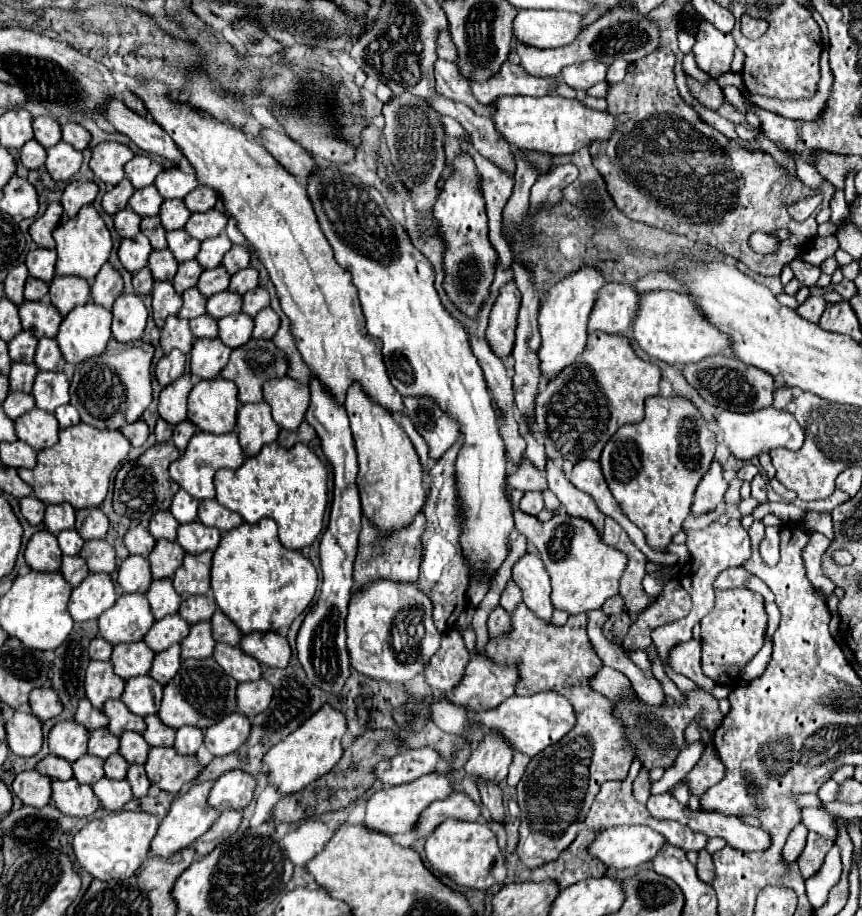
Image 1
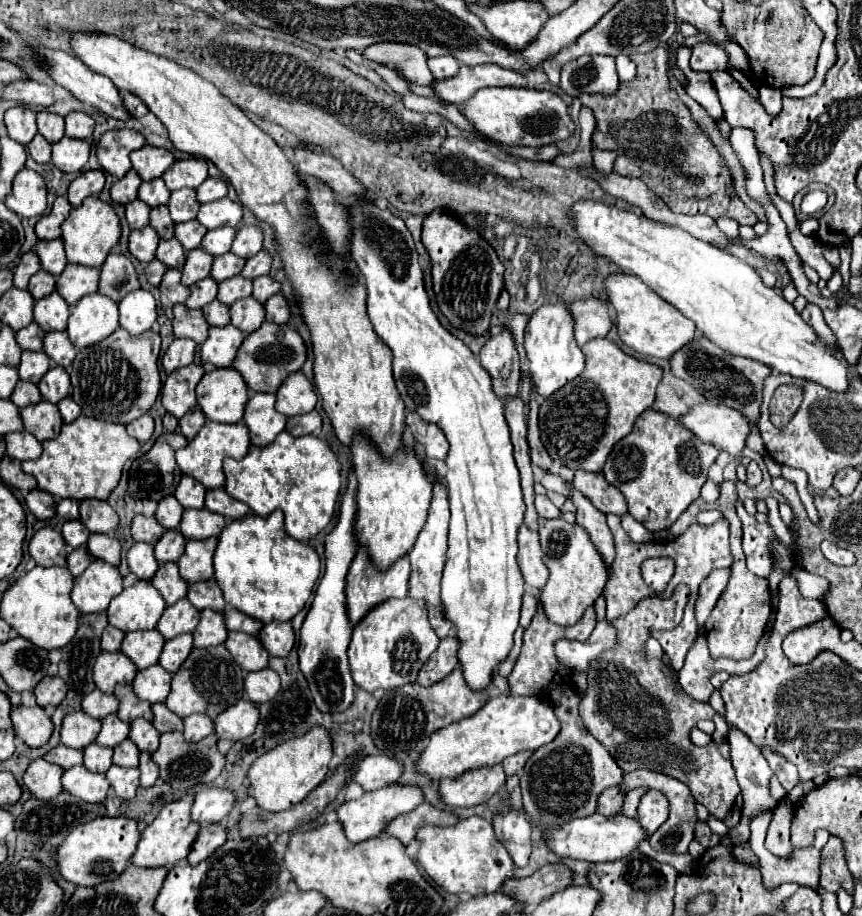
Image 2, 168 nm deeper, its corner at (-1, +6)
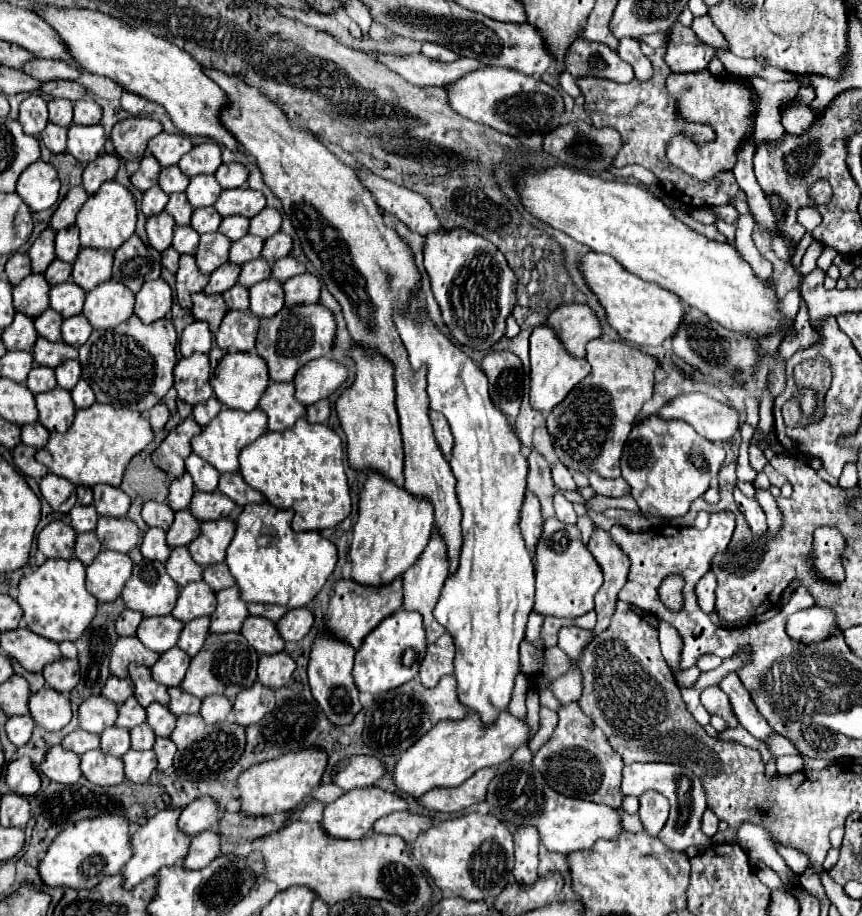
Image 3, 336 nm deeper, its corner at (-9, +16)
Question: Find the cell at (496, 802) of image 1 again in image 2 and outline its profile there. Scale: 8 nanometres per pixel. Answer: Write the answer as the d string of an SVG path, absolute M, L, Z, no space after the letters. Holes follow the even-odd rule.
M511 810L493 818L493 828L499 842L507 848L515 866L527 866L531 856L531 824L525 814Z

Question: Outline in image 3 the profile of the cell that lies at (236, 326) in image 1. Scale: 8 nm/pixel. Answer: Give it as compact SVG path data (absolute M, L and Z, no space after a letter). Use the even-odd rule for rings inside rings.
M263 280L249 288L249 310L259 318L271 318L283 308L283 288L275 280Z

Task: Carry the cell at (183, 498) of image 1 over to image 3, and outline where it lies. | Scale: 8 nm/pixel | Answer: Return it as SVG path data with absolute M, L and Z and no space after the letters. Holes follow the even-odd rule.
M191 454L187 460L185 460L185 468L187 472L191 474L193 478L193 484L197 490L201 492L215 492L217 490L217 484L219 484L219 472L207 464L205 460L201 460L199 456Z

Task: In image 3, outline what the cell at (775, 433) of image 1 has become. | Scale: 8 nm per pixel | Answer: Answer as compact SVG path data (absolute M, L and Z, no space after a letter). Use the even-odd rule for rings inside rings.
M693 392L683 394L667 402L659 412L665 420L683 420L695 428L695 432L707 440L731 440L741 424L737 408L727 406L707 394Z

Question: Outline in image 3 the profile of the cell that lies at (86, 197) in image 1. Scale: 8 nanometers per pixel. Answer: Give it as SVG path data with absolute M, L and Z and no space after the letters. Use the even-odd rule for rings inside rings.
M103 154L97 160L93 160L85 172L83 172L83 188L91 196L99 190L99 186L107 180L113 180L115 172L119 168L119 160L115 154Z

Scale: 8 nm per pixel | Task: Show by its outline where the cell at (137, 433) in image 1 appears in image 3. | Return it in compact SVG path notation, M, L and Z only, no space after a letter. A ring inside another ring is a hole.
M159 402L159 404L155 404L149 412L143 413L143 415L147 416L147 422L151 424L153 432L157 432L157 430L161 430L165 426L165 422L169 418L169 410L167 410L167 406L163 402Z

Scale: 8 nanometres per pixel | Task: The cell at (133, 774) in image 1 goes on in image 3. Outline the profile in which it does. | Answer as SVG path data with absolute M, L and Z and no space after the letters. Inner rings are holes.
M157 738L155 740L155 746L153 746L153 752L157 754L157 770L167 770L171 764L173 764L173 756L177 752L175 744L169 740L169 738Z

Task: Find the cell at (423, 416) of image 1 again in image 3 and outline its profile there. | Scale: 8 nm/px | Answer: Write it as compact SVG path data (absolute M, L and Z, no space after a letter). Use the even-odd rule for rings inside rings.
M429 412L431 424L433 424L433 432L437 438L437 444L441 448L441 452L445 454L445 458L451 456L451 448L453 448L453 436L451 436L451 428L447 424L447 420L443 420L443 416L439 416L439 412Z

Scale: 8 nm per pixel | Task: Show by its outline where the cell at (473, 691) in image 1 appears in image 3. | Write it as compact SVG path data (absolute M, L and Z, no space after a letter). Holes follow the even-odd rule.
M451 674L443 676L435 688L425 688L417 678L391 690L375 696L373 704L365 712L365 730L363 740L381 756L399 756L411 748L423 734L427 734L439 720L461 720L469 714L469 708L459 702L457 684Z

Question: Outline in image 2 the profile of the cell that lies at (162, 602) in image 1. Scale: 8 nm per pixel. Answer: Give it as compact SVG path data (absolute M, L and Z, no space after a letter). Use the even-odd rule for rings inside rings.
M175 562L161 564L151 582L161 592L163 600L167 604L175 604L183 596L187 596L187 590L189 590L189 584L179 576L179 570L177 570Z

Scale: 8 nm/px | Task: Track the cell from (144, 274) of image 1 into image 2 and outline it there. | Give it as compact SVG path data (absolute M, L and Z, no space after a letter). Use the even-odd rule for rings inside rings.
M153 260L153 262L149 262L149 264L145 266L145 274L147 274L147 280L149 280L149 284L153 284L153 286L159 286L159 282L163 280L163 274L165 274L165 270L167 270L167 266L163 266L163 262L159 262L159 260Z

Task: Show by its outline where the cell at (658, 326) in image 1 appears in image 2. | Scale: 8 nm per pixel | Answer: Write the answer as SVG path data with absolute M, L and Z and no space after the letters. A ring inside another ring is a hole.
M613 274L605 278L605 294L617 314L617 332L623 344L639 354L671 358L681 346L693 340L695 324L685 318L677 308L663 302L651 288L647 288L633 274Z

